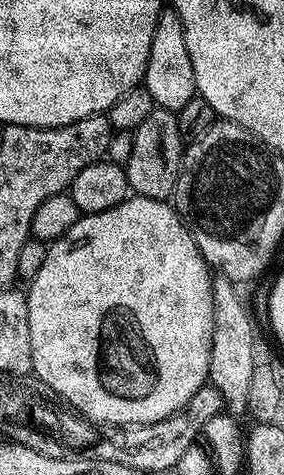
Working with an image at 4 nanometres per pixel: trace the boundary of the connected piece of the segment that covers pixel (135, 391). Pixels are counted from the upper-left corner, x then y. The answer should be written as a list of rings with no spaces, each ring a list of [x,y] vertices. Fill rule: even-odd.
[[[128,197],[121,205],[105,209],[105,213],[83,215],[63,236],[50,244],[45,262],[37,277],[26,288],[29,313],[29,345],[31,346],[31,370],[34,378],[48,392],[54,393],[68,408],[74,409],[84,419],[100,425],[130,425],[132,423],[156,423],[182,409],[208,382],[210,373],[211,342],[214,331],[213,271],[203,260],[199,246],[193,241],[189,229],[179,218],[170,202],[161,199]]]

